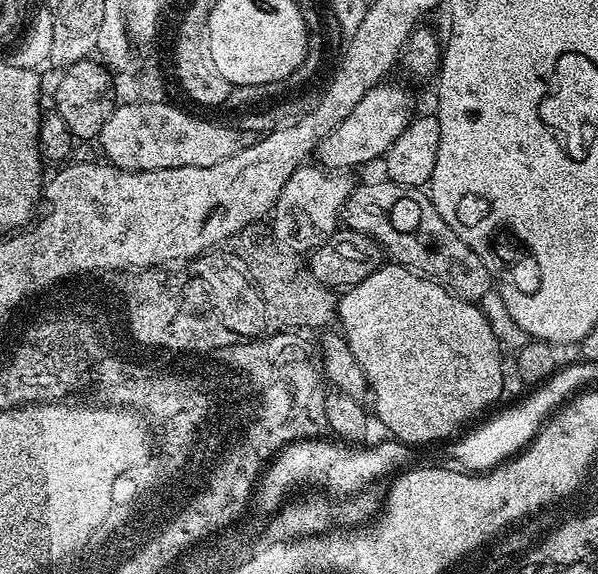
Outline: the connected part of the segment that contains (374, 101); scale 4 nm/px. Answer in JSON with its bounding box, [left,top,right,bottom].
[316,82,412,170]

